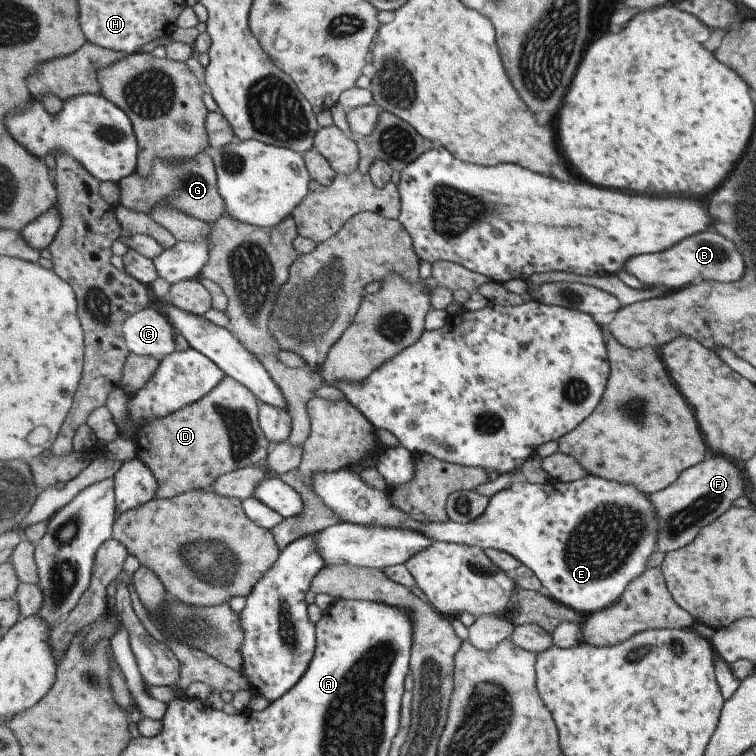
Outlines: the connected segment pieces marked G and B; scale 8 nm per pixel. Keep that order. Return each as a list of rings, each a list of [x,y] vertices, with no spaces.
[[[212,152],[200,153],[195,159],[189,160],[184,163],[168,163],[164,158],[163,161],[156,161],[149,178],[135,172],[130,177],[121,179],[119,182],[122,188],[120,204],[150,216],[150,212],[159,203],[171,203],[187,214],[195,215],[211,225],[215,224],[226,212],[226,200],[218,187],[218,170]]]
[[[711,229],[687,237],[666,251],[633,257],[625,268],[627,273],[634,275],[643,286],[663,290],[669,288],[669,292],[703,281],[735,282],[743,276],[745,269],[742,254],[735,243],[718,232],[711,232]]]

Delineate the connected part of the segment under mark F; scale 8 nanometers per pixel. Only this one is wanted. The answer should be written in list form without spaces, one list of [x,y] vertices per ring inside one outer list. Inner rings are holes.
[[[712,454],[704,458],[697,466],[679,473],[678,480],[666,489],[649,496],[658,508],[660,518],[659,553],[669,553],[689,545],[704,526],[710,525],[731,508],[733,500],[743,496],[744,476],[729,460],[721,455]]]

